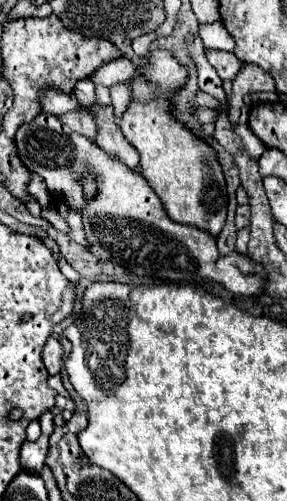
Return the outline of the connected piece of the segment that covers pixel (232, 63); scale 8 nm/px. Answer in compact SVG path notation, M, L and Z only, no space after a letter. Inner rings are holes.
M205 48L205 56L209 60L209 64L217 70L221 80L233 80L235 74L241 68L241 60L233 54L233 52L223 52L223 50L211 50Z

